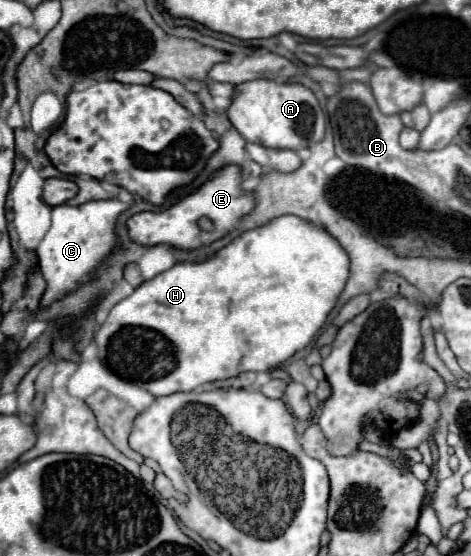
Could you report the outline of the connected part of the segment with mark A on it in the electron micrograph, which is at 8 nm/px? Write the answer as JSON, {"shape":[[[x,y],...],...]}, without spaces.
{"shape":[[[250,80],[234,88],[232,104],[228,108],[232,126],[248,140],[268,148],[304,148],[324,138],[324,112],[312,94],[302,84],[278,84],[274,80]]]}

